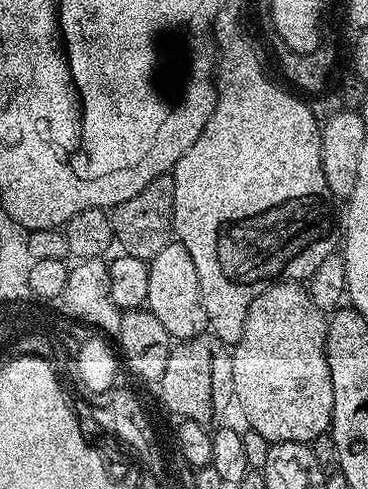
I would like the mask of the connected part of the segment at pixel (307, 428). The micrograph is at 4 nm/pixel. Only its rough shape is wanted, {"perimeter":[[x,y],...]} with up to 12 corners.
{"perimeter":[[299,281],[261,288],[231,350],[269,443],[329,432],[328,321]]}

